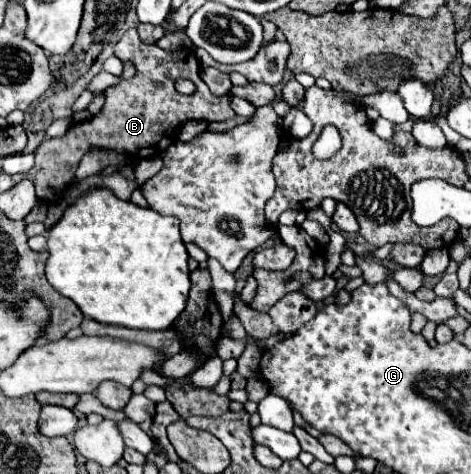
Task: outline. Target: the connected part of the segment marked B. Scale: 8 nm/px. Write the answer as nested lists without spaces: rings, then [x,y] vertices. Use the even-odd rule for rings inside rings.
[[[129,29],[115,45],[115,55],[121,61],[133,61],[137,73],[131,79],[107,87],[107,91],[103,93],[105,105],[95,117],[71,125],[71,129],[63,137],[47,139],[37,147],[35,165],[27,173],[21,173],[23,179],[33,181],[37,189],[37,199],[41,201],[59,199],[67,183],[75,177],[75,169],[89,147],[109,147],[115,151],[131,149],[131,155],[135,157],[155,157],[171,145],[173,133],[179,129],[181,123],[189,119],[229,121],[237,117],[237,113],[229,107],[229,95],[211,97],[211,91],[199,77],[199,61],[193,49],[163,51],[157,45],[141,43],[137,31]],[[179,77],[189,77],[189,81],[195,83],[195,93],[191,95],[179,93],[175,89],[175,81]]]

